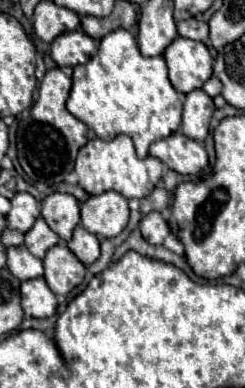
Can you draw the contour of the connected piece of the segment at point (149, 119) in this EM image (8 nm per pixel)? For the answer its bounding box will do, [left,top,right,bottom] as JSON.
[68,29,184,159]

